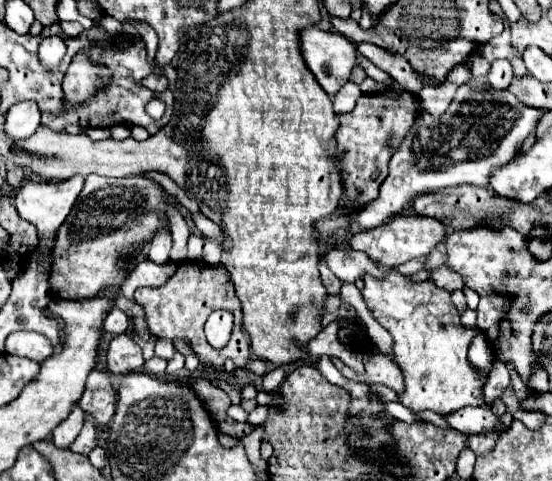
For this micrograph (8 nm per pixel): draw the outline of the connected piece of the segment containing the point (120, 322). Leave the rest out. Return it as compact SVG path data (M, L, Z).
M113 309L113 311L107 315L107 319L103 321L103 327L101 327L101 329L103 329L105 333L117 335L117 333L125 333L127 325L129 325L129 317L127 317L121 309Z

